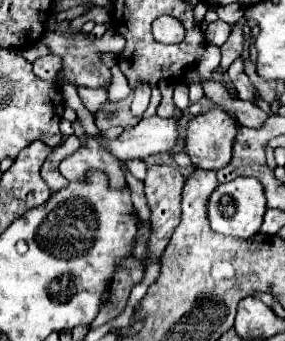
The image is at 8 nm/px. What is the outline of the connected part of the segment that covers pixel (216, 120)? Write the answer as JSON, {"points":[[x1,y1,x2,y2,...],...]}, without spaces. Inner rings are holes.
{"points":[[222,108,194,116,186,132,186,152,194,166,220,170,232,158,232,146,238,134,238,122]]}

